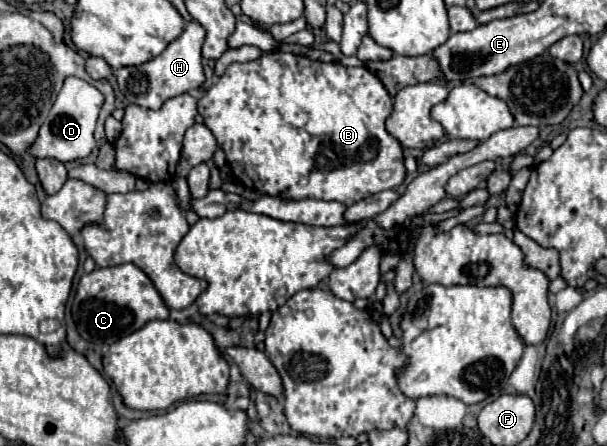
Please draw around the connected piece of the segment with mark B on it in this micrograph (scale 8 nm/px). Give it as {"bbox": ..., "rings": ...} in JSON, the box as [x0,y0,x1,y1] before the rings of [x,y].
{"bbox":[199,51,403,205],"rings":[[[283,51],[267,53],[257,61],[229,65],[219,83],[199,99],[203,123],[215,135],[235,179],[243,187],[253,187],[263,195],[283,195],[293,201],[323,199],[343,205],[403,183],[403,147],[385,129],[385,119],[391,111],[391,95],[369,69],[313,61],[305,55]]]}

